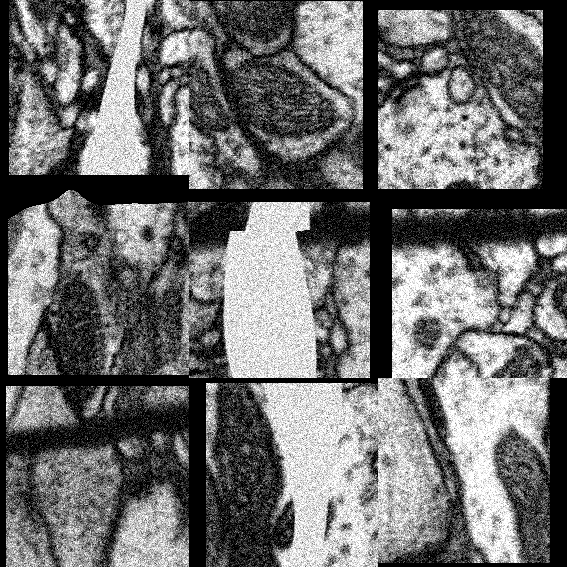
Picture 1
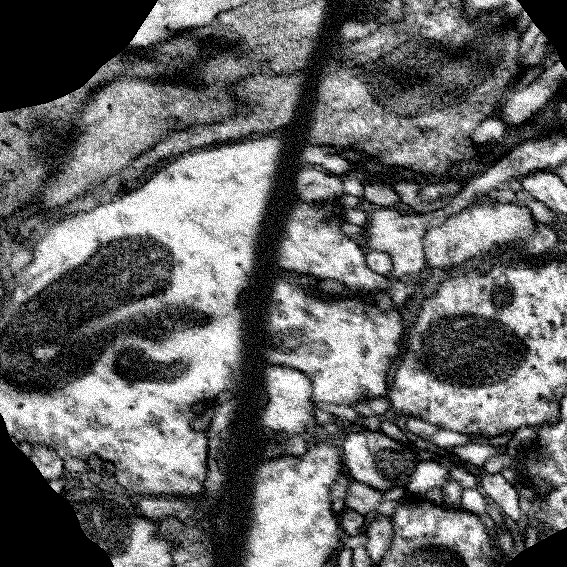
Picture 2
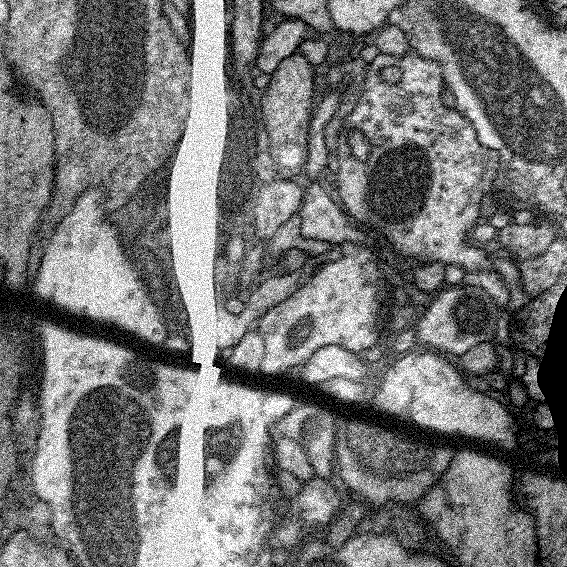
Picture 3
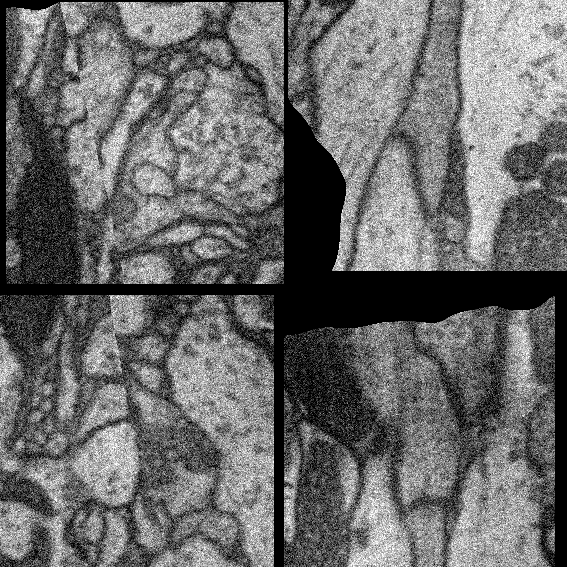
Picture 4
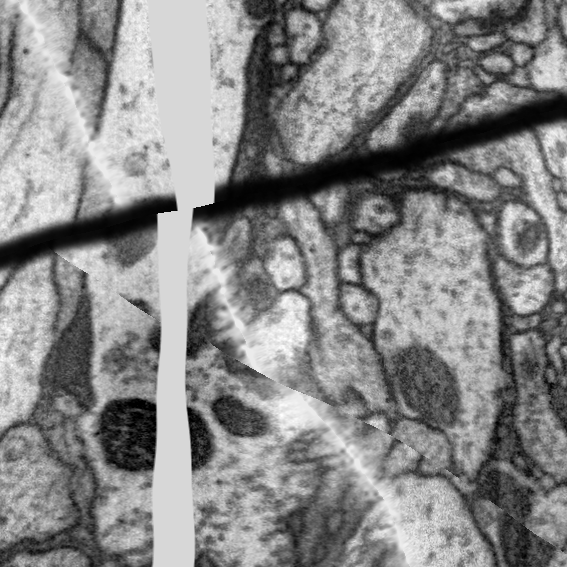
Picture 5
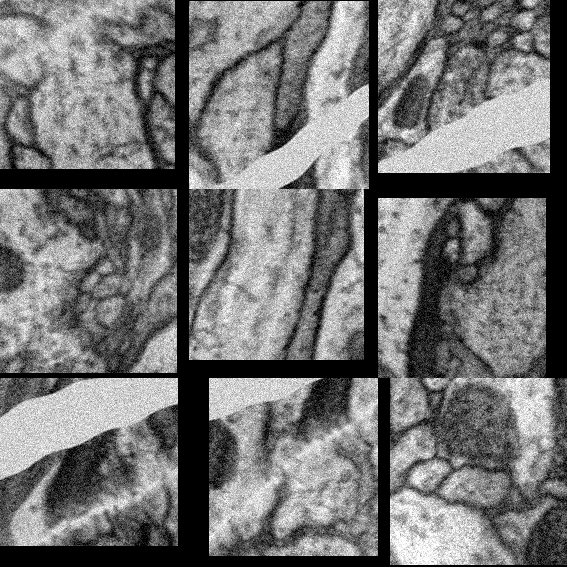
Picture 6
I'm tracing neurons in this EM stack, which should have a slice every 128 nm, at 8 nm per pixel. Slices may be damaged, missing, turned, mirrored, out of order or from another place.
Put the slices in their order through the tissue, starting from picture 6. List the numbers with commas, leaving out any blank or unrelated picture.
6, 5, 4, 3, 2, 1

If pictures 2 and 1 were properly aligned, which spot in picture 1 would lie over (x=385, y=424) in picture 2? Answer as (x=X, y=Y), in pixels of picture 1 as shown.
(x=534, y=280)

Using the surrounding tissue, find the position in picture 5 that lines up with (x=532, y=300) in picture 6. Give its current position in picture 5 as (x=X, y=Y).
(x=342, y=99)

